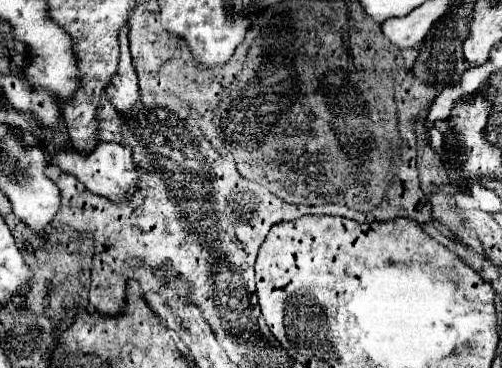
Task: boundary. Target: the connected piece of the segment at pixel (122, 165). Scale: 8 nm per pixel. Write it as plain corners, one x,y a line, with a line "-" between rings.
97,143
89,155
79,153
75,149
61,149
49,157
49,163
65,173
75,175
85,187
89,187
89,191
103,195
111,201
129,199
137,189
137,181
139,181
139,173
131,161
131,151
127,151
127,147
119,143

